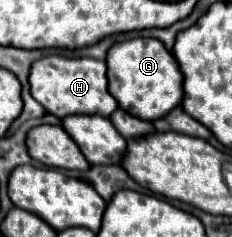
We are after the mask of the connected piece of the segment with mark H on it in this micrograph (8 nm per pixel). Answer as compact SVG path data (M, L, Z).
M44 56L36 60L30 68L30 92L44 106L46 112L56 118L68 114L100 114L110 116L118 102L108 92L106 62L94 58L64 58L64 56Z

